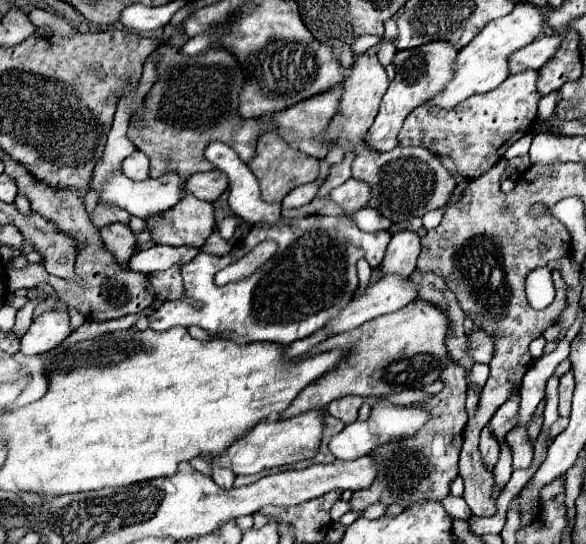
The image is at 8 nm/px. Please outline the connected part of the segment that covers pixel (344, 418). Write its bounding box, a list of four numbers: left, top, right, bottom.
[326,395,378,425]

